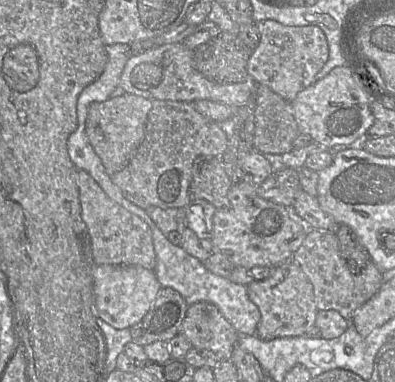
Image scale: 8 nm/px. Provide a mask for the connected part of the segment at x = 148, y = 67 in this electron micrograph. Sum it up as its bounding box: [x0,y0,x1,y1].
[119,43,256,108]

